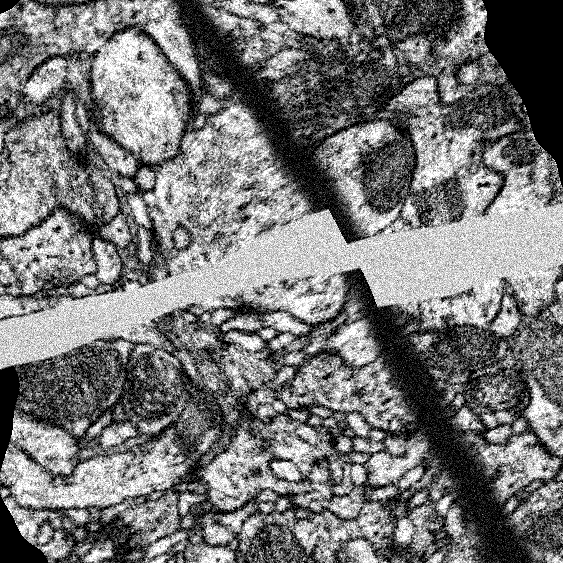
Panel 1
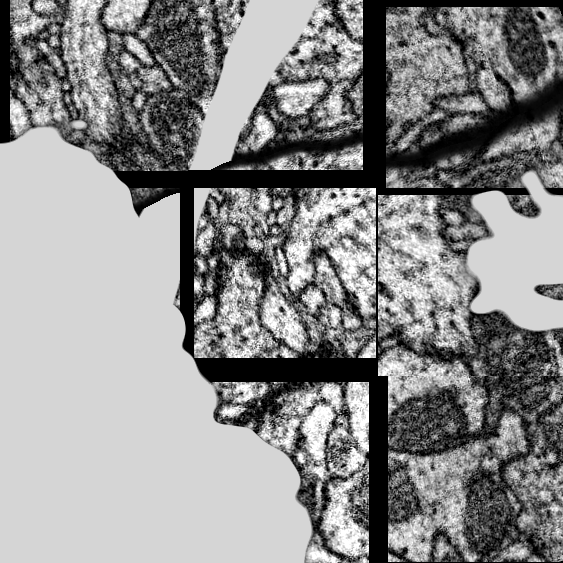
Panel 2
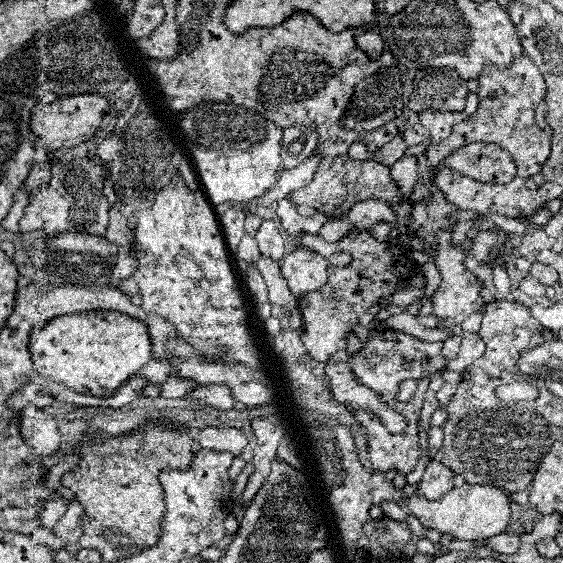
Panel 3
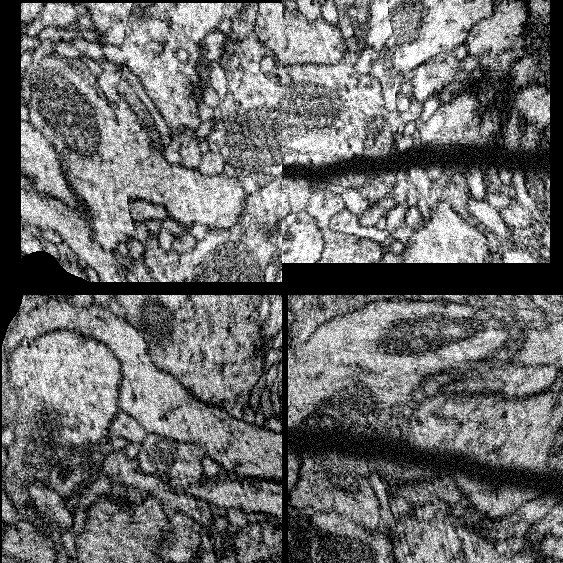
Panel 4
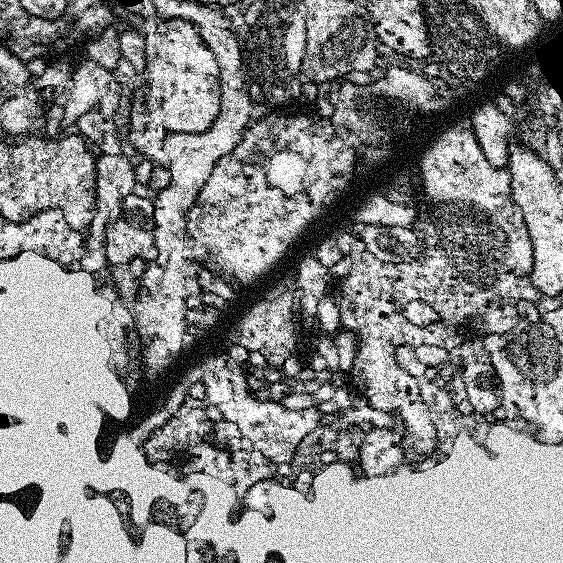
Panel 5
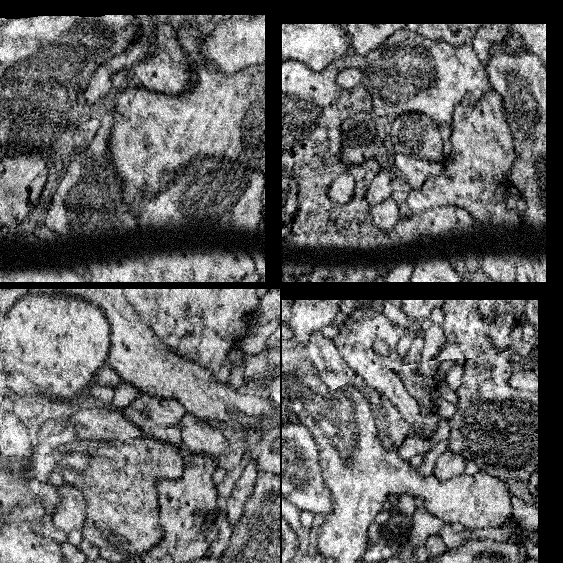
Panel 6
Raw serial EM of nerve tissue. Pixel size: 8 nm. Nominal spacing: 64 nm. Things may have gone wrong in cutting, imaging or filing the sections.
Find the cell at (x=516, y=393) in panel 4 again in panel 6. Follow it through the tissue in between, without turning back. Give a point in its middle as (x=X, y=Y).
(x=172, y=71)

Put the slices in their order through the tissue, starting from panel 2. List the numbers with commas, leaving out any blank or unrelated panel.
2, 1, 3, 6, 5, 4

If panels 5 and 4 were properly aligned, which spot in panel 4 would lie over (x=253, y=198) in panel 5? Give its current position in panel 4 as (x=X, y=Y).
(x=192, y=333)

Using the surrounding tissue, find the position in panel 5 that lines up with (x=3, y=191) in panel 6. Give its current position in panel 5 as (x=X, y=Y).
(x=400, y=16)

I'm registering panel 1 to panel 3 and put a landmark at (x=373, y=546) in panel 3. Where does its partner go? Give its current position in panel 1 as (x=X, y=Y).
(x=137, y=510)

